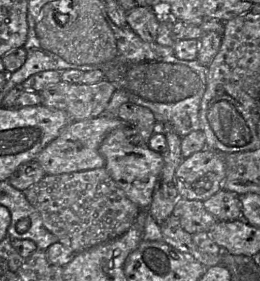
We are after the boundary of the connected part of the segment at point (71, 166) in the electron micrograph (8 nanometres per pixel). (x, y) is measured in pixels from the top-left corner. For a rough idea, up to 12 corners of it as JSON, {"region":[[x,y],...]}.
{"region":[[120,118],[71,121],[35,158],[46,175],[105,167]]}

